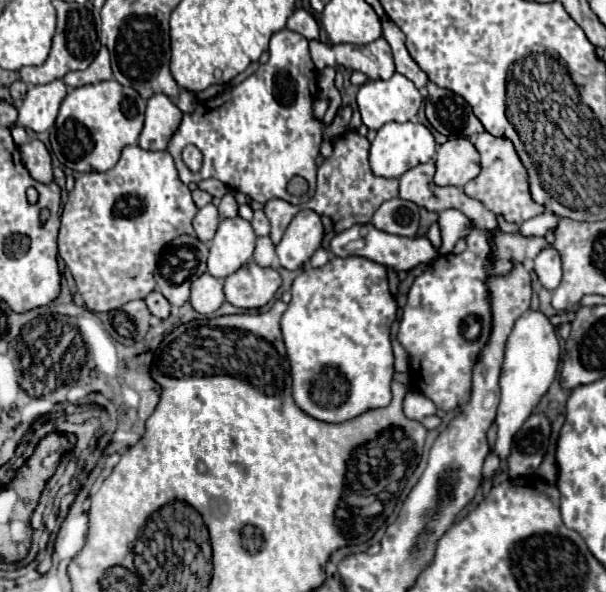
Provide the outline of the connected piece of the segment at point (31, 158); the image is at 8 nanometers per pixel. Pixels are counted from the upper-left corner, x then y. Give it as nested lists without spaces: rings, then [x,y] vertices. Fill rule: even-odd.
[[[33,139],[25,145],[21,145],[21,157],[25,167],[29,169],[31,177],[39,183],[51,183],[53,181],[53,167],[51,167],[51,155],[43,141]]]

